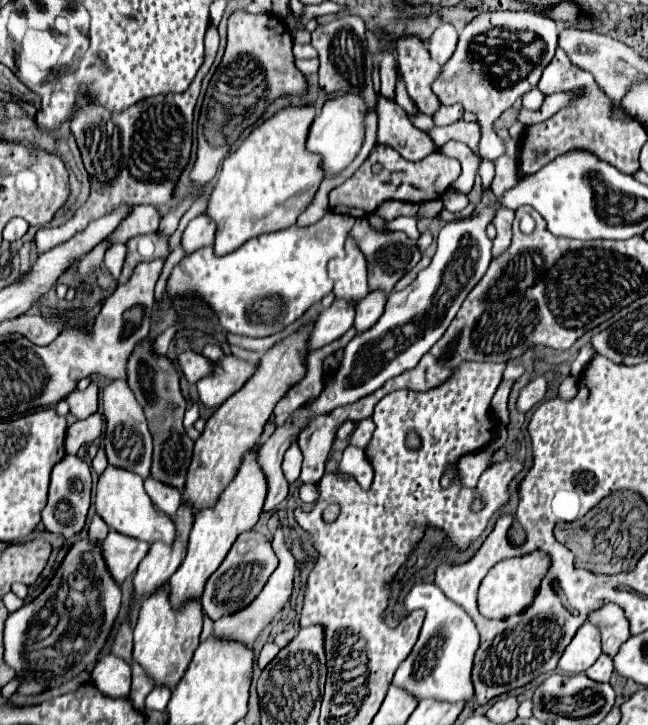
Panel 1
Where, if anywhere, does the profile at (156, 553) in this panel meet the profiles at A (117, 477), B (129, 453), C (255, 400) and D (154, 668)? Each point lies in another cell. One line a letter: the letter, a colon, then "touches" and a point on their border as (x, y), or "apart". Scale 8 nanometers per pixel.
A: touches (176, 535)
B: apart
C: touches (189, 507)
D: touches (153, 593)

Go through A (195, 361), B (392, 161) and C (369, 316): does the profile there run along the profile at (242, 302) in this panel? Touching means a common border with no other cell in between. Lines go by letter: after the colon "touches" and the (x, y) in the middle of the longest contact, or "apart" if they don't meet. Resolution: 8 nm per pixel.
A: apart
B: touches (342, 214)
C: apart

